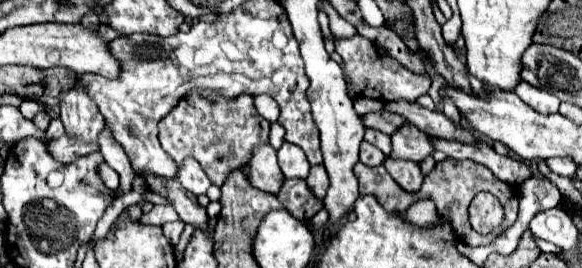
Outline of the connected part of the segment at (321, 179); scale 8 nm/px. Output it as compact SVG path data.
M313 165L311 167L311 173L309 177L305 179L309 189L317 195L317 197L325 197L327 195L327 189L329 189L329 177L327 177L327 171L323 165Z

